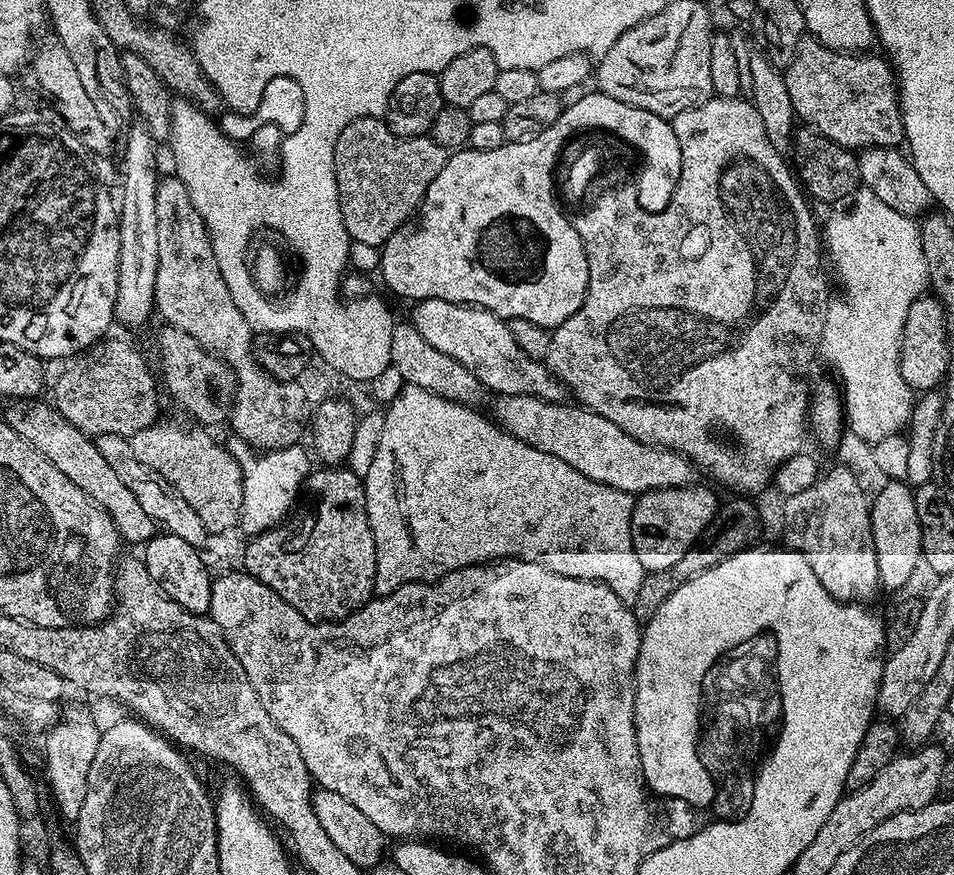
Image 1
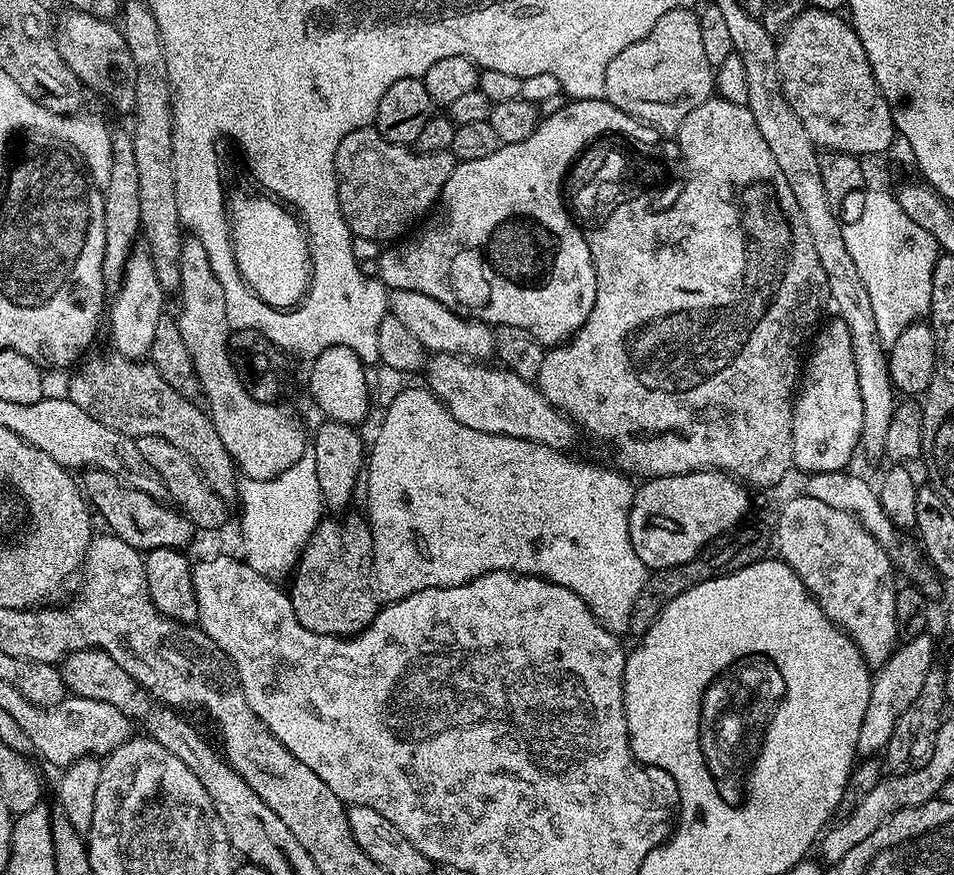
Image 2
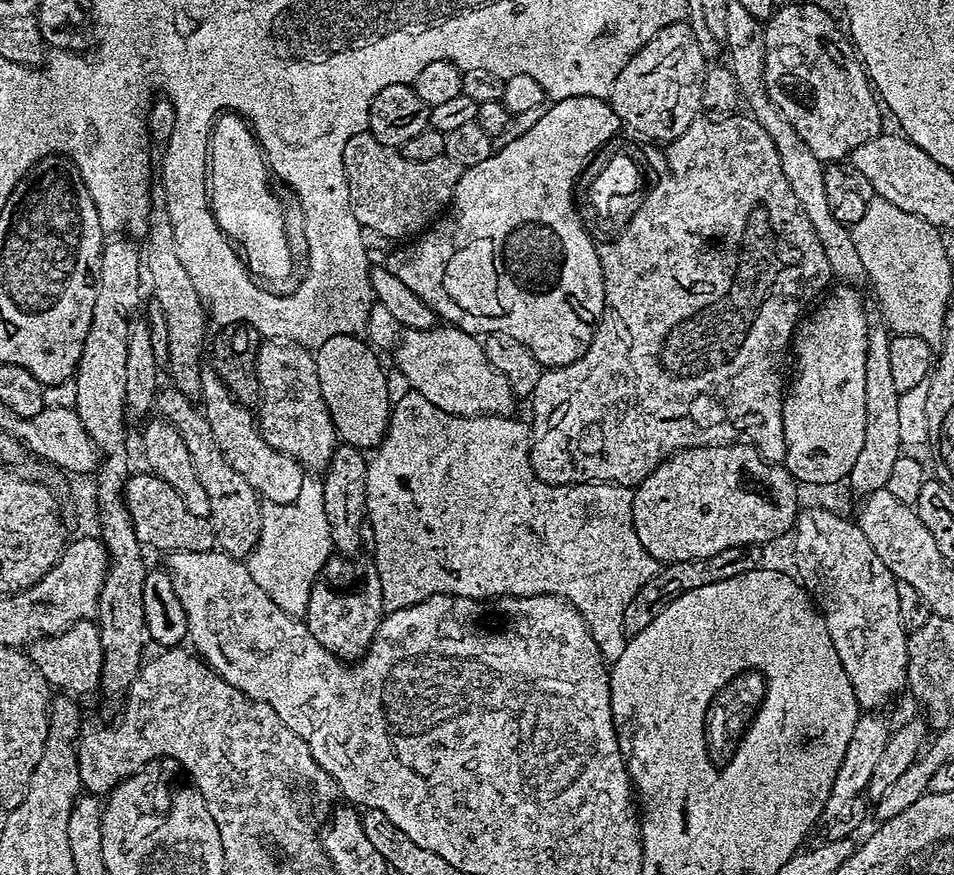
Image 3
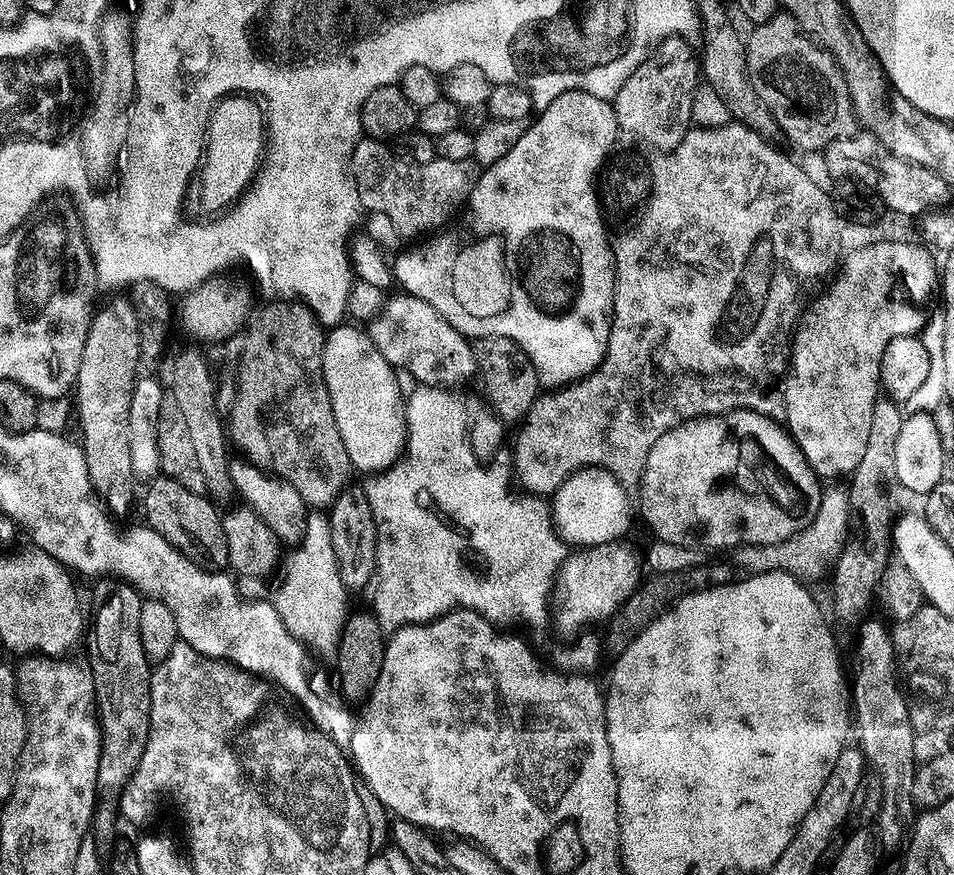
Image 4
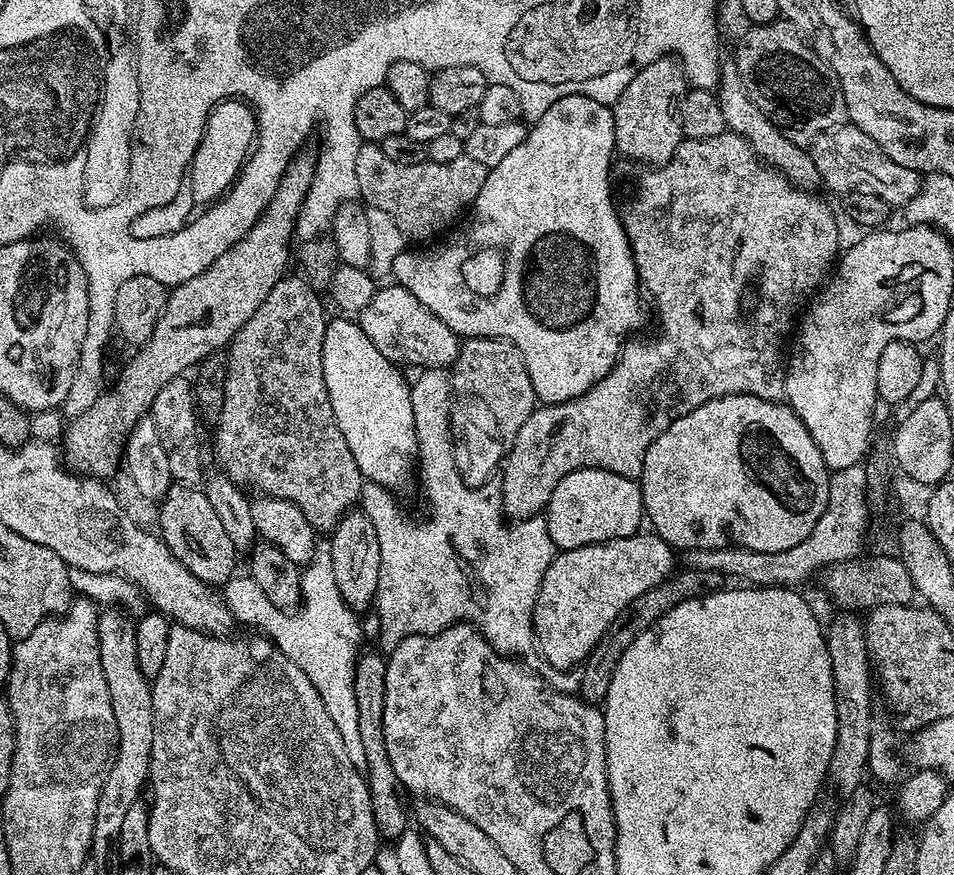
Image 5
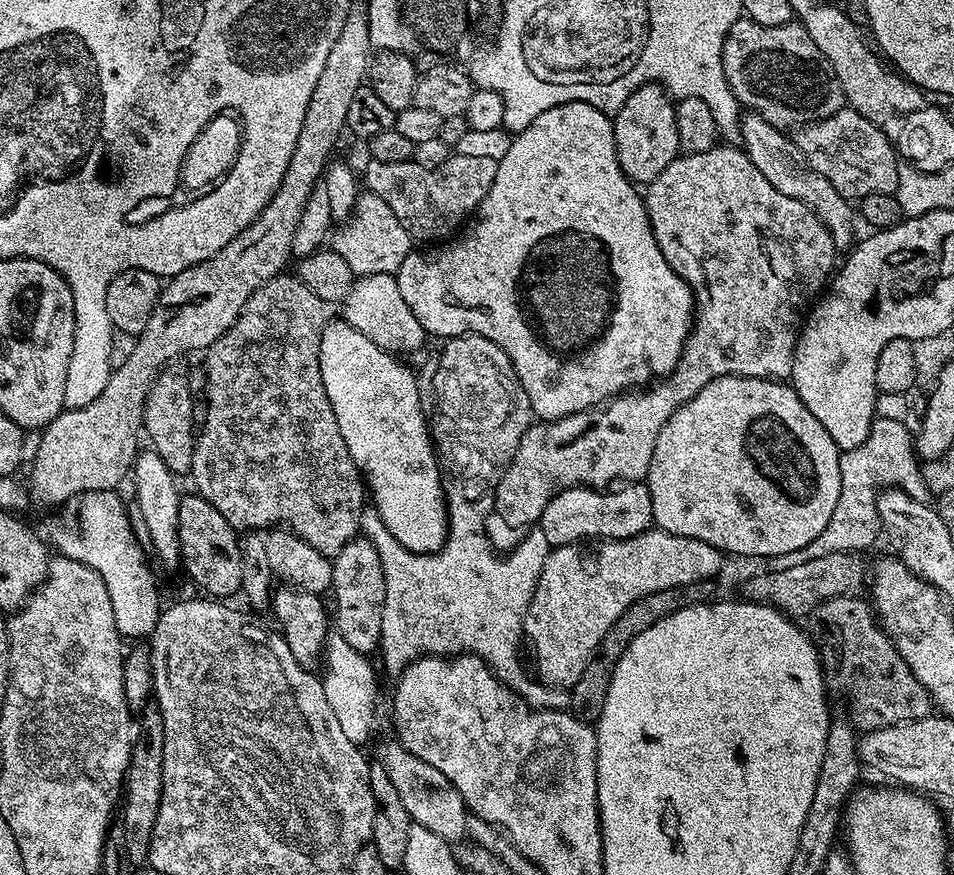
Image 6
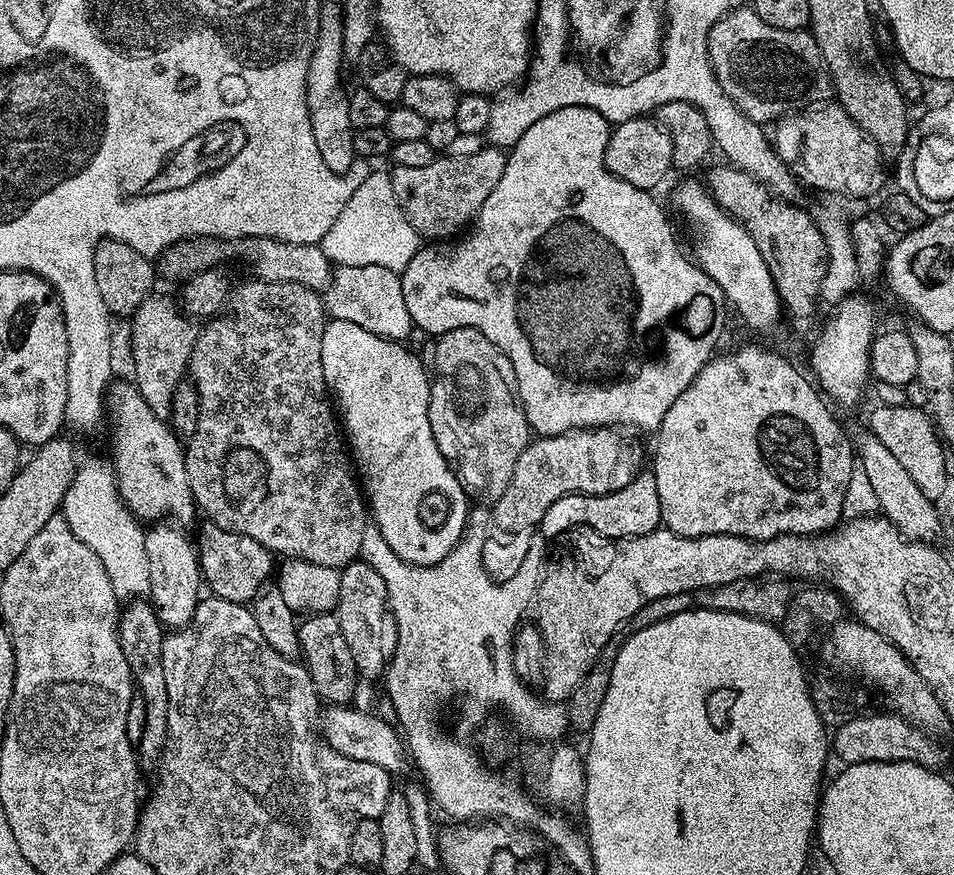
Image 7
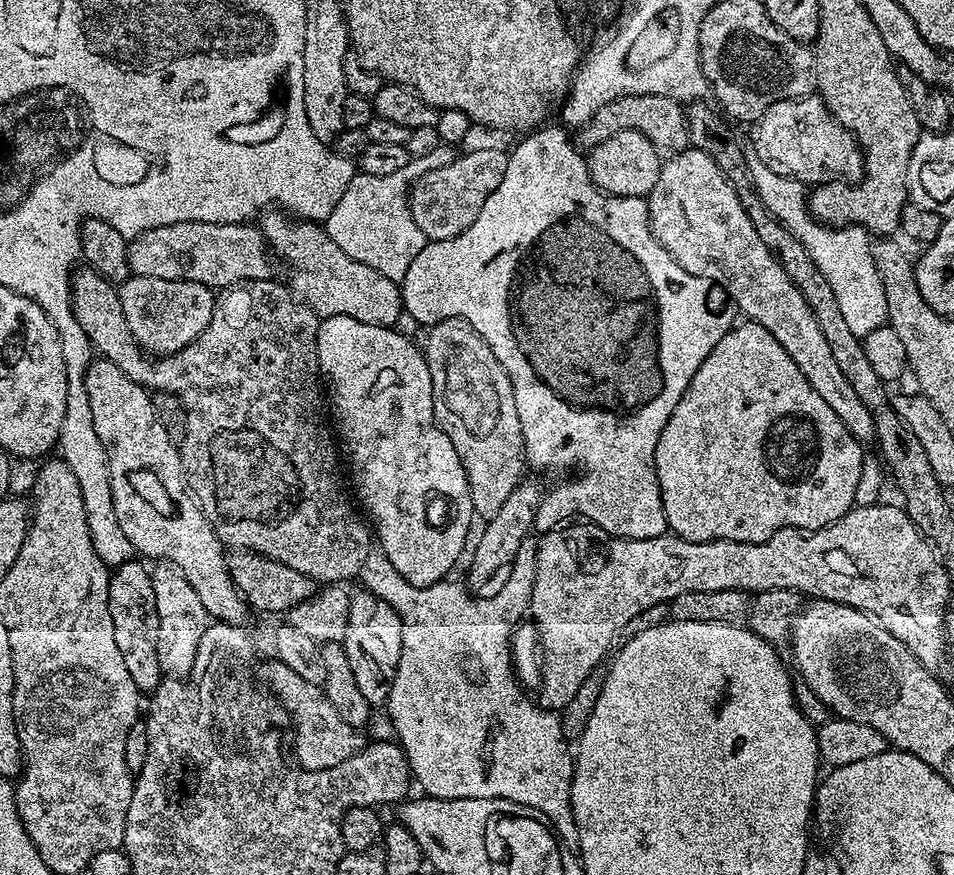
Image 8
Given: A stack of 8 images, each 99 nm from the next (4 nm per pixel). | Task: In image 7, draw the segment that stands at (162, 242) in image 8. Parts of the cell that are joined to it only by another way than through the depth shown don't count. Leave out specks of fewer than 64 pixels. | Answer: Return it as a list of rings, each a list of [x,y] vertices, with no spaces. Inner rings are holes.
[[[255,236],[245,240],[184,240],[181,244],[170,246],[158,257],[158,272],[168,280],[187,282],[193,276],[202,274],[211,268],[220,268],[223,260],[232,260],[237,256],[251,275],[266,282],[294,282],[307,288],[323,290],[332,280],[334,265],[326,258],[319,244],[295,244],[282,242],[265,236]]]

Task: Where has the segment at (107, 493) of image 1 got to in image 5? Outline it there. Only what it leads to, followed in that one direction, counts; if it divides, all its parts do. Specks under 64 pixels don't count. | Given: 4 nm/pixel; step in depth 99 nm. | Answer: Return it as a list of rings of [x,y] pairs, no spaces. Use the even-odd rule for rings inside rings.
[[[173,486],[164,496],[162,507],[164,517],[160,520],[159,532],[162,542],[171,550],[172,557],[194,574],[194,578],[203,584],[223,586],[237,575],[238,553],[203,490],[196,486]]]

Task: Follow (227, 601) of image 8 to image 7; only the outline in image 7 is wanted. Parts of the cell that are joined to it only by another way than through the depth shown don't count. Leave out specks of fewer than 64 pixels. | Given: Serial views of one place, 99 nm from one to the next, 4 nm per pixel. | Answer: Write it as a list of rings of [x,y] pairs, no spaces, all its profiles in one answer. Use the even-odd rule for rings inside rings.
[[[124,380],[109,383],[106,391],[106,416],[112,419],[112,456],[119,499],[141,522],[160,522],[171,518],[188,526],[198,516],[196,501],[192,499],[188,471],[184,465],[181,437],[158,418],[135,383]],[[181,443],[181,444],[180,444]],[[116,463],[116,464],[115,464]],[[173,516],[173,517],[172,517]],[[148,520],[148,521],[147,521]],[[181,520],[181,521],[180,521]]]

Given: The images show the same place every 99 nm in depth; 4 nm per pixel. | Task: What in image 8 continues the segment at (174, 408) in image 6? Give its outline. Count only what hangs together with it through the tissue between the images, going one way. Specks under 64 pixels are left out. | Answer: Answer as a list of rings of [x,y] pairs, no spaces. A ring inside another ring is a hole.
[[[134,275],[119,281],[118,291],[122,314],[126,314],[126,326],[130,326],[130,334],[145,352],[155,357],[169,356],[194,342],[194,338],[206,330],[214,314],[217,298],[217,293],[202,286],[202,282]]]

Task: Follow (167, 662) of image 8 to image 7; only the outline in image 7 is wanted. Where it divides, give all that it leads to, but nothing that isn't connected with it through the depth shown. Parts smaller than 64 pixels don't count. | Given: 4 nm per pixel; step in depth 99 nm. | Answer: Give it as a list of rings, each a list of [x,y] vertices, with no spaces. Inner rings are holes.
[[[156,522],[152,529],[144,532],[146,538],[146,558],[148,559],[148,596],[156,617],[165,629],[185,628],[194,618],[194,610],[202,599],[202,577],[200,574],[200,558],[196,554],[195,543],[190,539],[183,527],[172,522]]]

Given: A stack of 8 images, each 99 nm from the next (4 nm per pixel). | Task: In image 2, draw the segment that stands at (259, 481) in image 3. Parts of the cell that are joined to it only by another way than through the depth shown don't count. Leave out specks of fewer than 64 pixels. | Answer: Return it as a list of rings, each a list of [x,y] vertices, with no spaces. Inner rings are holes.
[[[195,238],[183,241],[180,256],[181,280],[178,289],[180,309],[174,312],[176,325],[190,350],[195,383],[200,383],[208,399],[206,411],[222,438],[222,446],[230,454],[244,476],[269,480],[282,470],[288,470],[309,447],[309,433],[300,429],[296,412],[285,402],[258,402],[246,390],[238,378],[236,367],[228,353],[230,329],[226,318],[226,294],[222,294],[222,282],[214,274],[202,242]]]

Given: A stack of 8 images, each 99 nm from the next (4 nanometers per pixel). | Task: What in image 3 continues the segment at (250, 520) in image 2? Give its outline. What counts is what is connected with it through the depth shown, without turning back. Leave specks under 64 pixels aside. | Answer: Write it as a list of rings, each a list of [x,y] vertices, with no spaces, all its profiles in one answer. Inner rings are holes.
[[[306,478],[293,504],[265,503],[260,509],[262,530],[256,549],[246,557],[250,578],[274,598],[274,602],[291,616],[300,618],[308,611],[314,582],[320,576],[334,549],[330,538],[330,522],[326,522],[324,486],[319,479]]]

